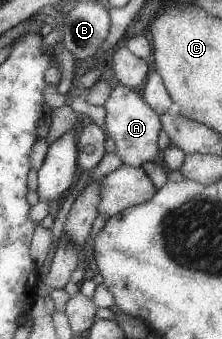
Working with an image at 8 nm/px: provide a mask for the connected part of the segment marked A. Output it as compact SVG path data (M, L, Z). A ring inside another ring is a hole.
M118 85L111 91L104 104L106 108L106 133L116 144L116 154L121 158L122 164L135 167L143 166L145 162L153 162L161 157L161 150L157 140L162 124L158 115L144 100L140 90Z

